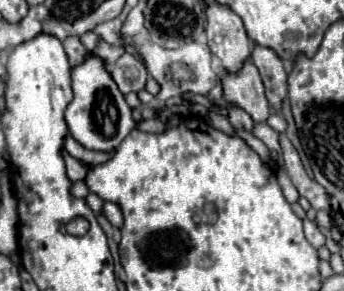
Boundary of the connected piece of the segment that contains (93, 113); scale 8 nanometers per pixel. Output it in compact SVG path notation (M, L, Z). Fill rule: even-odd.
M91 52L87 58L83 58L83 62L71 66L71 88L73 100L65 110L65 122L71 136L89 150L107 152L117 148L123 138L135 128L135 122L131 118L131 108L127 106L125 96L119 92L115 80L97 54Z

